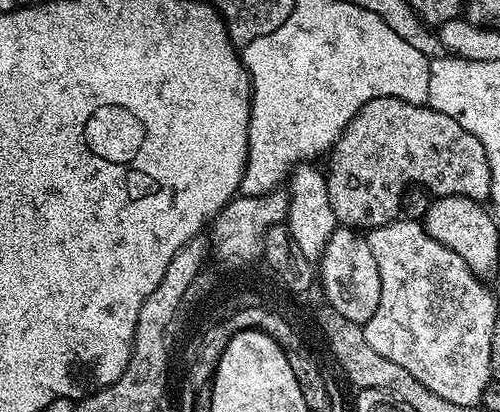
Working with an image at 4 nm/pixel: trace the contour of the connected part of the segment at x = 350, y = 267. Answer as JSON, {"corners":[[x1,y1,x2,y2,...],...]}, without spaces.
{"corners":[[339,228,332,232,322,257,316,266,322,290,330,301,329,309,348,320,365,324,380,304,380,272,368,248,365,237,353,228]]}

